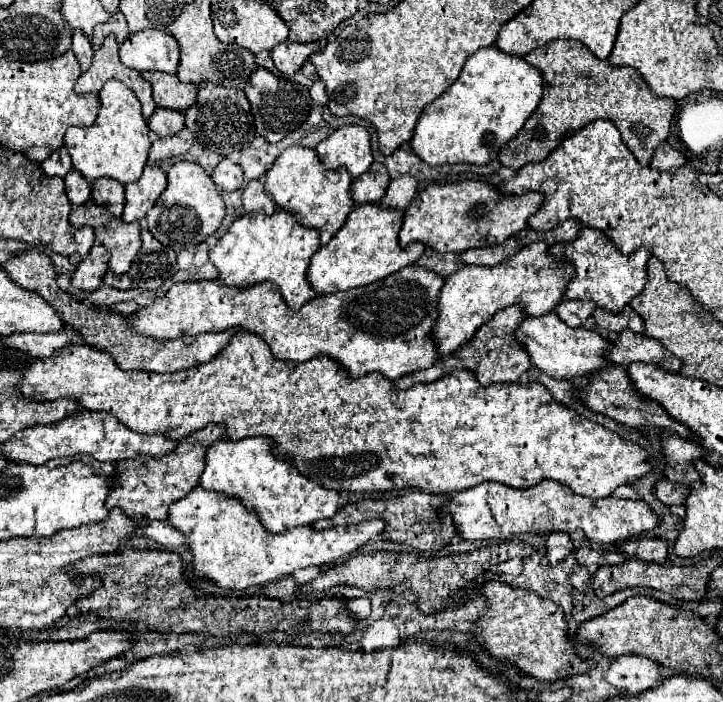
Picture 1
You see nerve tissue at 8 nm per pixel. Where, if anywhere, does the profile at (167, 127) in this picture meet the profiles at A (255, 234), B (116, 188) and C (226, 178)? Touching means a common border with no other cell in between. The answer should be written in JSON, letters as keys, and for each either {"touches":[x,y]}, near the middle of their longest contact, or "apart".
{"A":"apart","B":"apart","C":"apart"}

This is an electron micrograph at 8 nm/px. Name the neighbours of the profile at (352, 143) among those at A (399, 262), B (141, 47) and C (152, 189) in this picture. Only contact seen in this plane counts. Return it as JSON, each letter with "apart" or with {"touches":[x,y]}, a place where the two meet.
{"A":"apart","B":"apart","C":"apart"}

